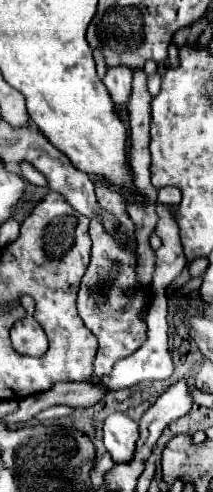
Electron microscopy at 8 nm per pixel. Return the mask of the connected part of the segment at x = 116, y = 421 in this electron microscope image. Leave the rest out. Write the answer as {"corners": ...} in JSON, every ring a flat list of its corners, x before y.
{"corners":[[122,412,110,414,104,422,104,446,116,464,132,462,138,436,138,424]]}

